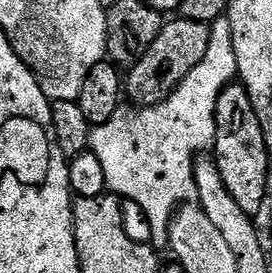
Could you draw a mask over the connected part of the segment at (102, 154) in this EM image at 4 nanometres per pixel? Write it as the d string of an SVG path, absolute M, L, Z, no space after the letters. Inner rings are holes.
M226 18L210 24L210 29L209 53L205 53L201 65L197 65L197 69L193 69L193 73L189 73L181 85L177 85L175 92L164 103L156 107L131 109L135 111L120 109L109 121L105 121L105 125L91 128L89 150L95 154L97 161L101 161L101 169L105 169L107 191L119 196L120 200L132 199L139 203L151 226L150 238L156 244L168 242L169 226L177 208L195 195L195 160L200 153L210 152L215 146L215 110L219 94L237 75L237 57L233 53L231 30Z

